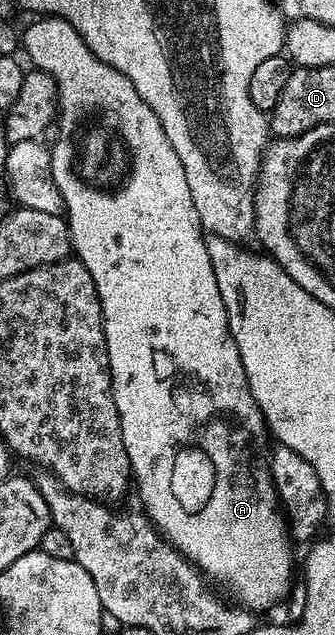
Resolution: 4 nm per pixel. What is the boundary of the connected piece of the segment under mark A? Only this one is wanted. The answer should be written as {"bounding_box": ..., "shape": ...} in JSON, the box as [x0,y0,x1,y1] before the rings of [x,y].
{"bounding_box":[23,17,293,613],"shape":[[[37,17],[34,20],[34,23],[23,31],[23,51],[29,54],[29,59],[33,62],[30,64],[36,70],[47,73],[57,83],[57,136],[49,147],[51,177],[65,202],[63,215],[69,224],[72,254],[80,259],[87,273],[91,273],[95,281],[103,317],[109,372],[113,378],[115,409],[121,418],[123,445],[127,449],[135,491],[137,487],[142,501],[145,502],[143,511],[149,522],[180,555],[185,556],[210,584],[218,588],[226,587],[230,591],[228,594],[240,606],[260,613],[275,606],[288,593],[289,586],[293,583],[293,551],[289,548],[291,532],[279,506],[273,474],[269,471],[266,456],[257,452],[257,446],[265,437],[267,439],[265,418],[247,385],[247,373],[243,369],[239,349],[229,332],[229,318],[223,305],[223,293],[219,293],[219,281],[215,281],[215,269],[211,269],[211,257],[207,253],[207,235],[201,229],[199,213],[195,213],[195,201],[191,201],[191,189],[187,186],[187,176],[183,173],[183,164],[179,162],[179,153],[171,149],[171,141],[167,141],[167,133],[163,133],[159,117],[155,117],[151,105],[147,105],[147,101],[143,101],[143,97],[135,93],[135,85],[127,81],[127,77],[118,67],[99,61],[99,57],[91,53],[83,37],[79,37],[77,30],[66,19]]]}

